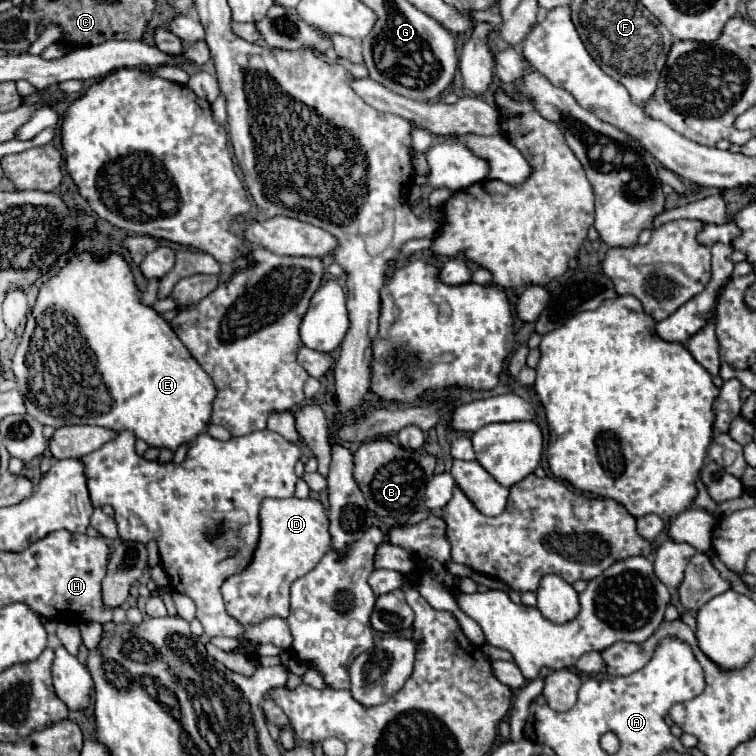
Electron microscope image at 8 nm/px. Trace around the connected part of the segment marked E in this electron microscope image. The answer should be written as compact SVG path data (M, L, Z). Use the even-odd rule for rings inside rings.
M90 253L78 255L72 261L68 261L68 265L64 269L60 269L60 273L56 277L52 277L50 281L46 281L38 293L38 301L36 307L30 315L30 321L26 325L24 337L14 353L12 359L12 371L18 379L18 389L24 395L24 403L28 409L28 415L32 415L36 421L40 421L42 425L52 425L52 427L62 427L62 425L100 425L112 431L122 431L128 429L136 435L136 439L142 439L148 443L148 447L158 447L158 449L170 449L176 451L180 445L184 443L192 443L196 441L196 437L208 429L210 425L210 417L212 417L212 401L216 399L218 389L214 387L212 379L208 377L208 373L196 363L196 359L190 355L190 351L184 347L184 343L178 339L178 335L172 331L172 327L152 309L140 303L140 293L134 285L134 277L130 273L128 263L112 253L108 259L96 263L94 257Z

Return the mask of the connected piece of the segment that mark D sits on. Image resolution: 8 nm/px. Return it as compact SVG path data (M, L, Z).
M264 499L260 509L262 533L254 561L222 585L222 597L228 613L240 623L260 623L266 617L288 617L290 585L312 571L316 563L332 549L328 531L330 519L318 499Z

